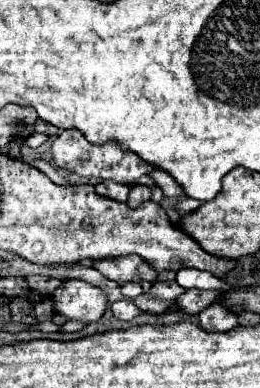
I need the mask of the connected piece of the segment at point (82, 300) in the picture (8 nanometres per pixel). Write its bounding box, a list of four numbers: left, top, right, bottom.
[52,280,106,324]

